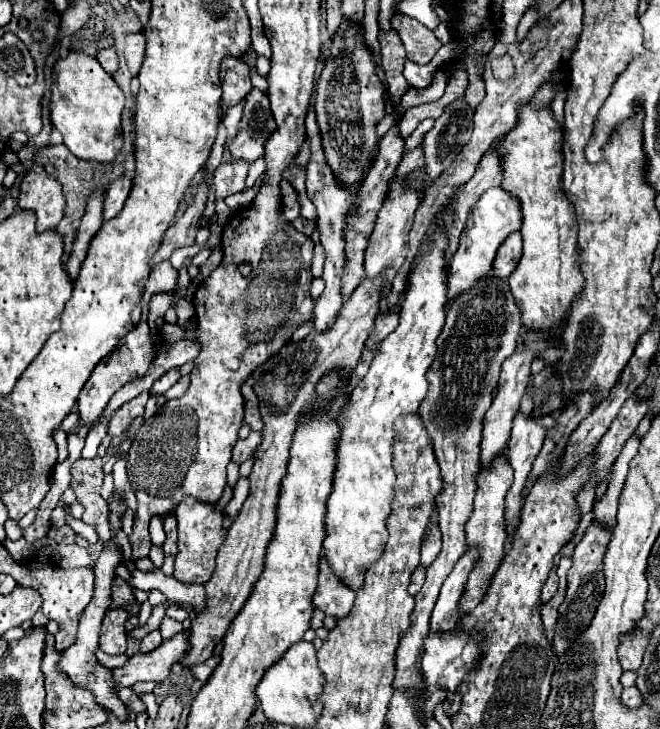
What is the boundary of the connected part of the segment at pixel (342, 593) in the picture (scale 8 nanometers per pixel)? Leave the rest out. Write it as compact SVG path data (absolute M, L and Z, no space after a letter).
M324 557L320 559L320 573L318 573L318 587L312 597L314 607L324 611L326 615L346 617L354 605L354 591L350 587L344 587L336 575L332 575L332 567L324 563Z

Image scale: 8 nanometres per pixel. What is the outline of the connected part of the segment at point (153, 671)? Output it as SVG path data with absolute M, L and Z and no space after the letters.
M184 633L162 641L160 647L156 647L152 653L136 653L128 659L124 667L112 669L112 679L116 683L116 693L124 687L132 687L138 681L154 681L162 683L172 665L182 659L188 651L188 639Z

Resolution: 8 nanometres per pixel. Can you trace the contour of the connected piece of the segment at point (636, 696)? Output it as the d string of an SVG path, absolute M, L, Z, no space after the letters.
M630 687L630 689L624 689L622 691L622 703L632 707L632 709L638 709L640 703L642 703L642 695L640 691L636 691L636 687Z

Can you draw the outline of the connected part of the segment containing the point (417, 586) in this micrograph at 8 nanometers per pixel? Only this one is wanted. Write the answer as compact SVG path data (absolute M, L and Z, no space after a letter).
M418 565L418 567L416 567L416 571L412 573L408 593L410 593L410 595L416 595L416 593L422 589L422 583L424 583L424 567L422 567L422 565Z

